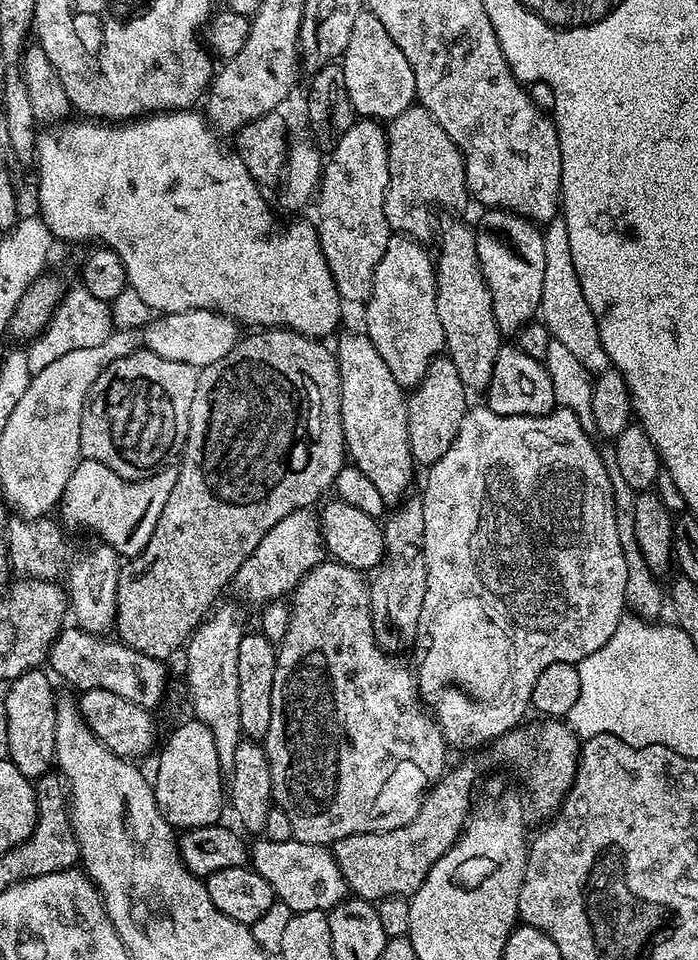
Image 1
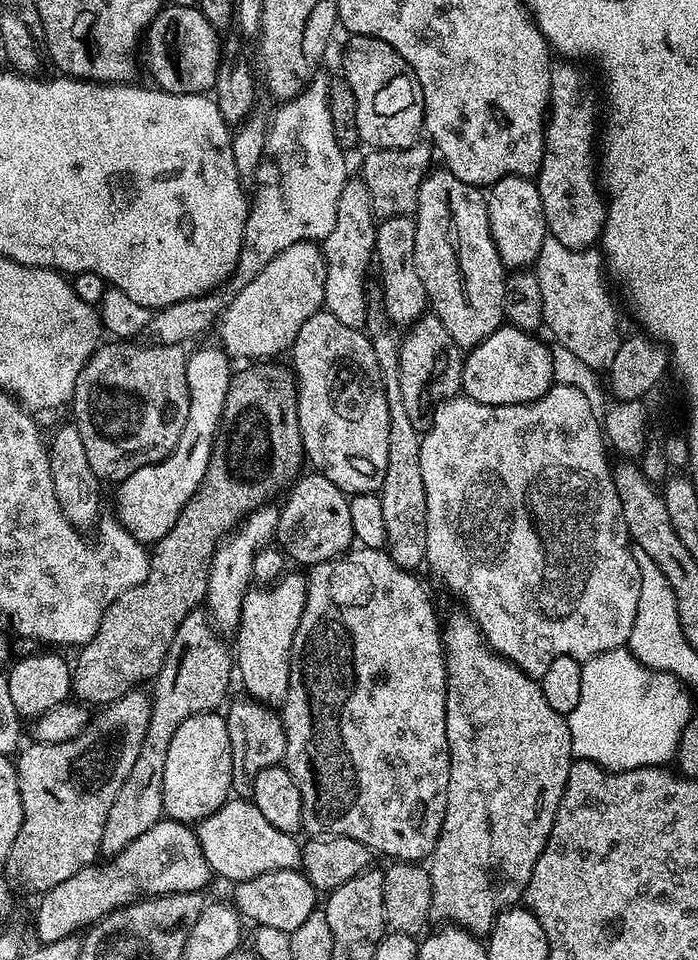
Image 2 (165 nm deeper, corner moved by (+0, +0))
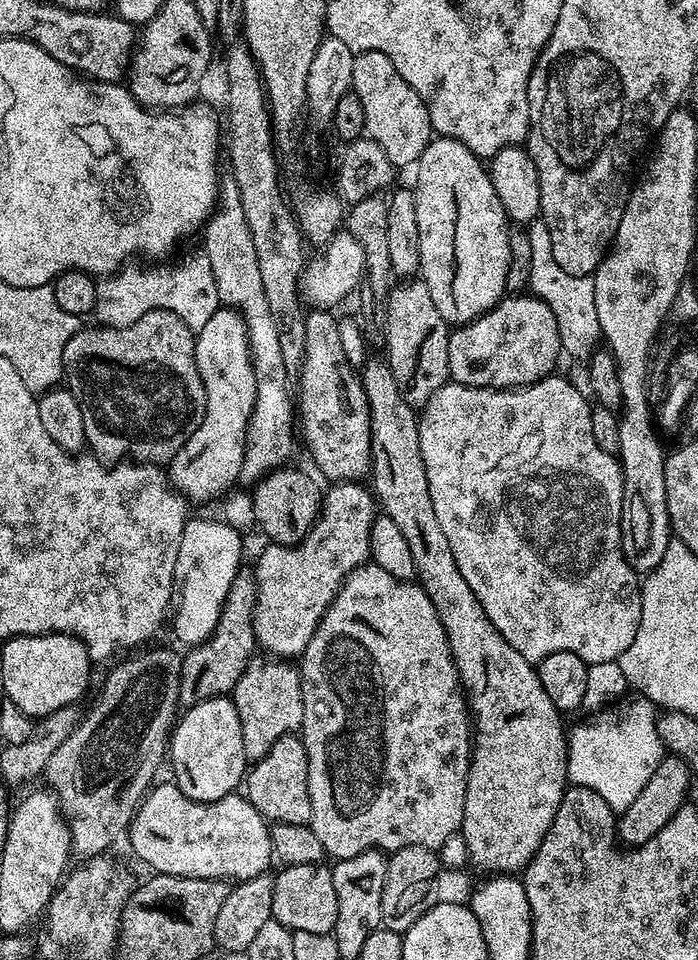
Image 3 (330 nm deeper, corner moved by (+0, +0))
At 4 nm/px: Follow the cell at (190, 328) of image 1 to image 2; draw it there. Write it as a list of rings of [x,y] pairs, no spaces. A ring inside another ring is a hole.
[[[307,240],[294,242],[294,246],[286,246],[282,254],[270,258],[266,266],[246,286],[246,290],[231,302],[229,308],[220,315],[218,329],[220,328],[219,347],[228,353],[229,357],[241,356],[244,362],[260,362],[265,358],[276,358],[279,352],[287,353],[291,349],[298,330],[302,330],[302,322],[309,320],[315,312],[324,308],[324,287],[326,286],[326,266],[324,253],[319,243]]]

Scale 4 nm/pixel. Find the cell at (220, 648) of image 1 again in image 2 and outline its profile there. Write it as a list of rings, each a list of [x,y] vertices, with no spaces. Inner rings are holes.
[[[265,506],[256,509],[213,553],[211,563],[207,567],[208,595],[206,597],[206,608],[210,613],[211,623],[217,629],[229,628],[229,630],[235,630],[239,628],[241,606],[244,595],[250,588],[248,582],[253,581],[252,572],[256,555],[267,549],[275,541],[279,517],[279,507]]]

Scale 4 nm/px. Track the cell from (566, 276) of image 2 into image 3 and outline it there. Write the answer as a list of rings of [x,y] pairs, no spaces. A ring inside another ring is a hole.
[[[537,218],[527,225],[530,238],[530,278],[528,288],[531,295],[537,296],[550,310],[558,322],[560,347],[572,356],[591,357],[597,351],[602,337],[598,326],[598,306],[594,306],[594,282],[592,276],[566,274],[558,262],[554,262],[554,250],[550,246],[550,230],[546,230],[543,218]]]

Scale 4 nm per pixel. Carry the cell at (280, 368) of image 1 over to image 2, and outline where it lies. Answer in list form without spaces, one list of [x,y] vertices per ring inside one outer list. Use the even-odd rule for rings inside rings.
[[[256,362],[251,366],[244,366],[244,369],[237,371],[233,375],[228,393],[226,394],[226,402],[222,410],[222,418],[220,419],[220,430],[216,434],[216,441],[212,443],[212,453],[210,454],[210,462],[206,466],[206,474],[202,478],[202,482],[198,486],[198,490],[188,501],[182,510],[182,514],[178,514],[178,522],[174,522],[174,526],[162,537],[156,541],[150,552],[148,562],[148,573],[146,578],[136,584],[130,590],[126,590],[122,594],[118,594],[118,598],[114,598],[114,602],[108,604],[108,609],[102,614],[102,622],[98,622],[98,634],[94,634],[94,638],[90,638],[90,642],[83,645],[79,649],[80,652],[76,656],[76,664],[71,665],[72,669],[72,692],[77,701],[83,702],[85,705],[107,706],[112,704],[118,698],[122,698],[122,694],[139,689],[141,686],[147,685],[149,682],[155,681],[156,675],[160,672],[160,667],[164,665],[164,659],[168,653],[170,642],[174,642],[174,634],[178,634],[178,626],[182,626],[182,622],[193,610],[199,609],[205,603],[208,595],[208,571],[207,567],[211,563],[212,555],[217,548],[220,547],[222,541],[246,519],[252,512],[258,508],[262,508],[273,503],[272,500],[276,495],[279,497],[301,475],[300,463],[305,463],[304,447],[302,446],[302,438],[300,437],[300,427],[298,426],[298,410],[296,409],[296,397],[298,389],[296,386],[296,377],[287,367],[284,368],[280,362]]]

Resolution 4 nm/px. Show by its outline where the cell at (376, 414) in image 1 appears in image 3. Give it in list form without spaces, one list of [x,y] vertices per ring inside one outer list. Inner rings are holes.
[[[312,310],[304,318],[306,358],[298,373],[298,418],[304,426],[308,452],[328,482],[360,482],[369,475],[372,466],[370,410],[357,369],[350,366],[346,350],[342,350],[337,317],[332,315],[328,310]]]

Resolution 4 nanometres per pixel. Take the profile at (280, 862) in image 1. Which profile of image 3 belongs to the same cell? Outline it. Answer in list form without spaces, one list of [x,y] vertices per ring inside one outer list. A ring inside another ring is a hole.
[[[174,782],[167,783],[157,783],[145,795],[126,833],[127,839],[132,839],[132,848],[136,851],[137,858],[142,863],[149,864],[153,868],[151,869],[153,873],[161,876],[239,882],[265,875],[269,871],[268,864],[273,863],[268,833],[270,824],[262,814],[258,814],[258,810],[254,810],[247,795],[233,794],[221,800],[203,804],[186,798],[186,794],[182,794]]]

